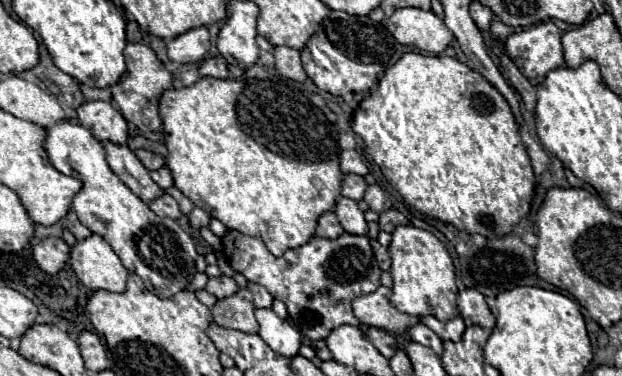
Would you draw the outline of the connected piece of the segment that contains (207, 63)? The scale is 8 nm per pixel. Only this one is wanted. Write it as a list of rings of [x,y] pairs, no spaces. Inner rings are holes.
[[[206,58],[200,66],[198,66],[198,74],[200,76],[214,76],[214,78],[228,78],[228,66],[218,60],[218,58]]]

